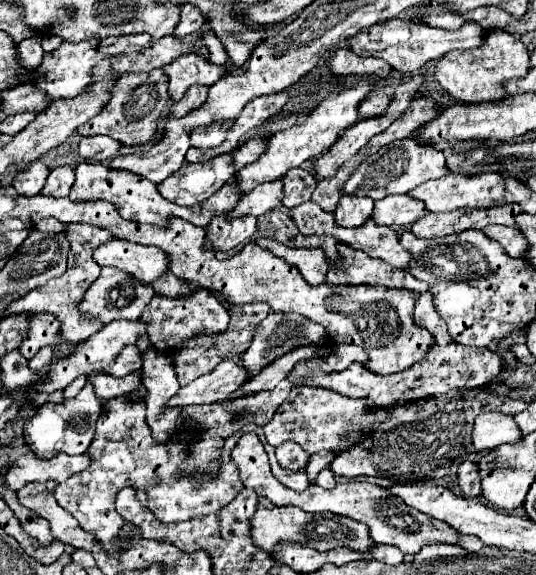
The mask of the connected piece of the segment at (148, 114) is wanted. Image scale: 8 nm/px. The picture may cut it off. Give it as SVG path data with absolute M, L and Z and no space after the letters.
M153 69L151 73L129 73L125 77L119 77L115 81L115 87L111 87L111 99L107 107L101 109L99 115L95 115L89 123L77 129L83 137L89 135L109 135L117 139L121 145L149 145L155 137L157 123L161 117L161 111L169 105L169 93L167 93L167 77L161 69Z

